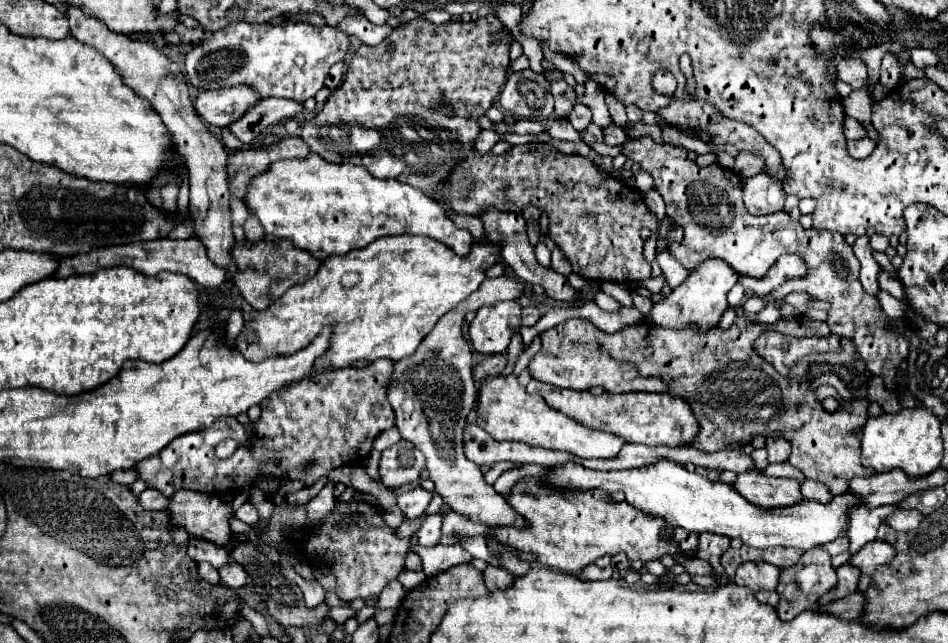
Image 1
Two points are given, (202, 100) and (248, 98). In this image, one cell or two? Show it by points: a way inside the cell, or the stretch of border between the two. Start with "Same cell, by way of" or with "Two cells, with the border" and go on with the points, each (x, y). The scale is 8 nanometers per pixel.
Same cell, by way of (227, 97)

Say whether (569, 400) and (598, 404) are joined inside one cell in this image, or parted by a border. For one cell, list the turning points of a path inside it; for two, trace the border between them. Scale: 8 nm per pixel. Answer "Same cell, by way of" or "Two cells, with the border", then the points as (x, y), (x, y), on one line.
Same cell, by way of (593, 408)

